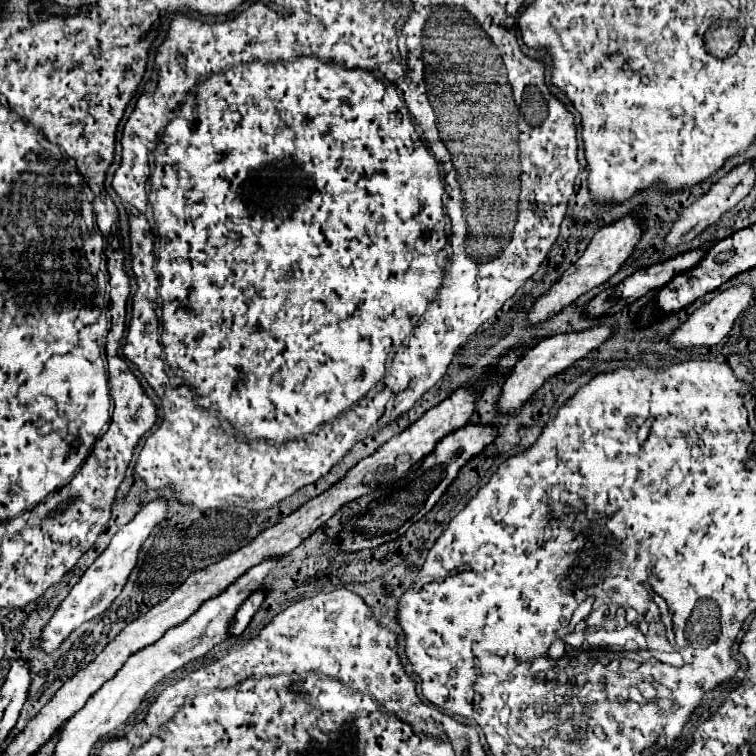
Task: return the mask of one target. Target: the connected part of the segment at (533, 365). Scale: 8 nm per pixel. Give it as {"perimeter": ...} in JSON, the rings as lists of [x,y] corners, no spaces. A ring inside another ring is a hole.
{"perimeter":[[[597,326],[597,328],[585,330],[585,332],[577,332],[577,334],[575,332],[573,334],[555,334],[551,338],[541,340],[537,346],[533,346],[531,350],[527,350],[523,354],[523,358],[513,366],[511,374],[505,380],[503,394],[501,394],[499,402],[497,402],[497,408],[501,408],[503,412],[521,408],[545,380],[549,380],[551,376],[563,372],[567,366],[571,366],[573,362],[577,362],[579,358],[583,358],[585,354],[589,354],[591,350],[595,350],[599,344],[603,344],[611,336],[611,332],[613,330],[609,326]]]}

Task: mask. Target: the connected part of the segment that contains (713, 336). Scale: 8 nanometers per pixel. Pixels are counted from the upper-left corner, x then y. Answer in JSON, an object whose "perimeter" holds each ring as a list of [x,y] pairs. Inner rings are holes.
{"perimeter":[[[739,284],[735,288],[723,290],[709,304],[703,304],[699,310],[695,310],[687,318],[687,322],[681,324],[669,336],[669,346],[675,348],[675,350],[687,350],[687,348],[695,348],[695,346],[715,346],[715,344],[719,344],[729,334],[729,330],[733,328],[735,318],[749,306],[751,296],[753,296],[753,288],[749,284]]]}

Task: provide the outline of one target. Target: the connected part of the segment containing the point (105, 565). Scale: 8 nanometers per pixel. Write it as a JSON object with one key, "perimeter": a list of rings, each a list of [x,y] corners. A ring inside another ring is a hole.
{"perimeter":[[[153,500],[127,526],[123,526],[113,536],[113,540],[105,548],[105,552],[101,556],[97,556],[97,560],[87,568],[87,572],[73,586],[73,590],[67,594],[67,598],[59,604],[59,608],[55,610],[51,620],[43,626],[41,638],[39,638],[39,648],[45,654],[53,654],[73,630],[77,630],[83,622],[93,620],[95,616],[99,616],[101,612],[105,612],[111,606],[111,602],[121,594],[123,586],[127,584],[127,578],[129,578],[131,570],[137,564],[137,554],[141,550],[141,544],[147,540],[151,530],[165,518],[165,514],[167,514],[165,500]]]}

